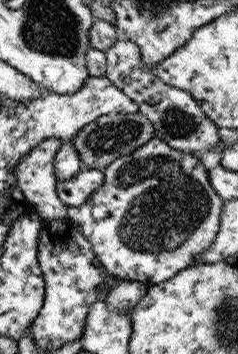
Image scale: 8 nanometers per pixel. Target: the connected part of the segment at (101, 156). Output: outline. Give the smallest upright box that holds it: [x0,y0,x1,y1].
[70,111,153,169]

